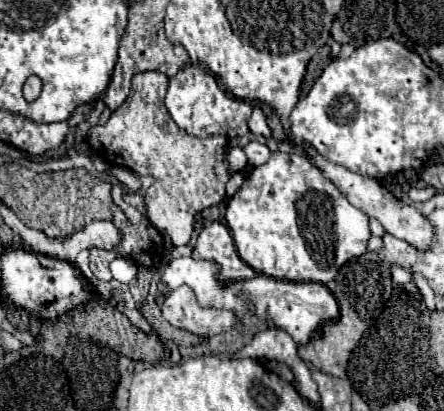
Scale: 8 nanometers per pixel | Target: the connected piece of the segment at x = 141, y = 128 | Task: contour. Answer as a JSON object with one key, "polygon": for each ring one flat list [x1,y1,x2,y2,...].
{"polygon":[[143,71,133,75,133,85,131,85,131,95,127,101,109,117,105,125,95,125,87,131,87,141,89,145,111,165,127,167,135,171,137,175,151,175,155,177,155,183,147,189,145,193,145,207,147,207,147,219,159,233,167,233,173,241,173,245,187,245,193,233,193,221,195,215,211,205,217,205,221,199,225,198,225,183,231,179,231,169,227,163,227,139,221,135,213,137,193,137,185,133,183,129,177,129,173,125,173,119,169,117,163,97,167,93,169,79,165,73,159,71]]}

